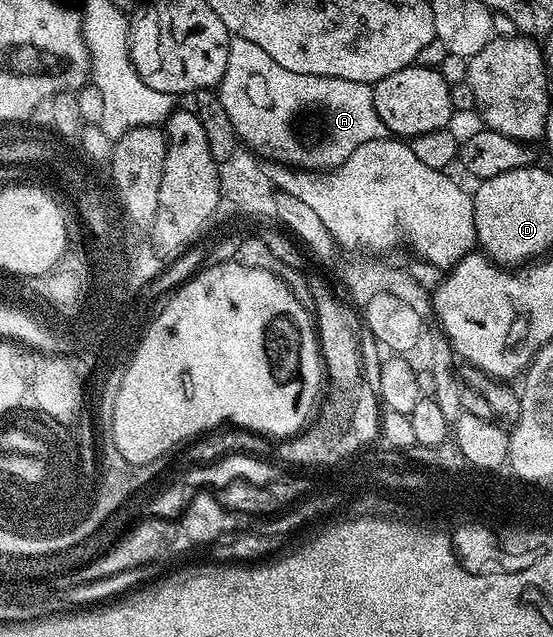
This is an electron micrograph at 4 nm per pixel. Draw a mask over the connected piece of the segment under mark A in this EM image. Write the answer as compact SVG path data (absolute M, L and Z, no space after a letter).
M237 39L229 43L226 74L218 85L222 106L233 124L239 143L265 161L286 164L305 172L331 172L346 162L358 146L383 140L389 135L388 127L382 118L378 118L372 89L373 85L350 82L346 78L294 74L286 70L286 66L278 66L278 62L274 62L266 50L254 46L254 42Z

